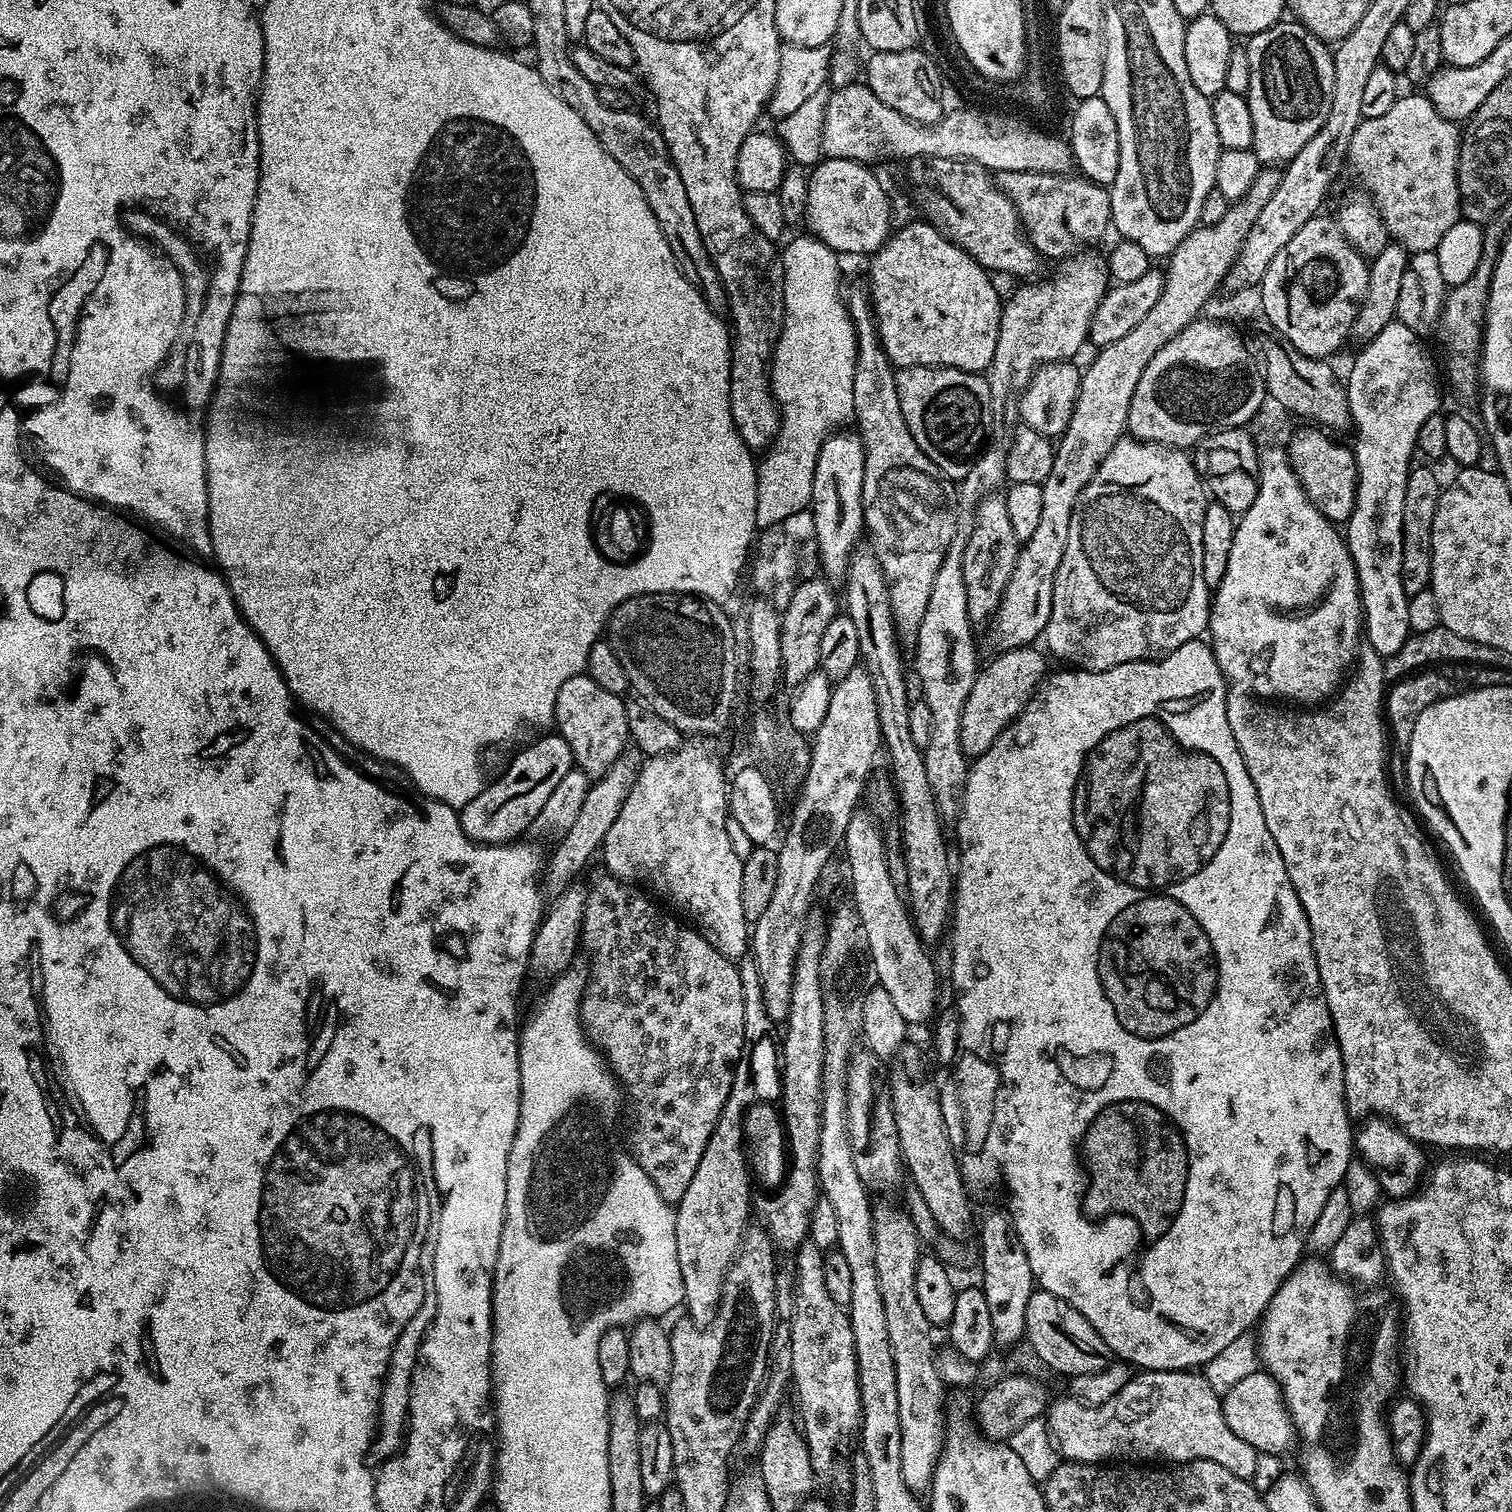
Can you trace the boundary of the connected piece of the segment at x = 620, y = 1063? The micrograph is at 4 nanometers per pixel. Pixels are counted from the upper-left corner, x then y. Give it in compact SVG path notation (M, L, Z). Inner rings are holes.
M604 874L601 875L601 880L596 880L587 889L584 897L584 910L582 913L582 919L580 921L580 940L582 941L582 948L588 951L588 960L592 963L592 969L587 969L586 983L584 985L584 996L580 1000L580 1021L584 1024L584 1033L587 1034L588 1039L604 1053L605 1060L608 1061L608 1067L612 1069L612 1073L615 1074L617 1081L622 1085L623 1091L632 1099L632 1108L636 1111L636 1129L632 1132L632 1148L630 1147L631 1155L642 1166L642 1170L646 1170L646 1174L654 1182L654 1186L658 1190L658 1194L662 1194L662 1198L668 1204L673 1206L679 1204L682 1194L686 1194L686 1186L690 1186L690 1178L694 1178L694 1170L698 1170L698 1162L702 1159L703 1151L706 1150L707 1143L710 1142L711 1132L715 1128L715 1124L718 1122L719 1115L722 1114L723 1104L727 1100L727 1095L730 1094L732 1075L735 1072L736 1063L740 1058L740 1051L743 1048L743 994L742 994L742 982L739 981L739 970L737 965L733 961L728 960L723 954L720 953L717 948L710 946L710 942L705 936L701 936L699 931L695 927L689 926L687 923L681 922L675 915L667 916L663 912L665 909L661 907L659 903L651 904L642 893L639 892L639 887L626 884L623 880L616 880L614 877Z

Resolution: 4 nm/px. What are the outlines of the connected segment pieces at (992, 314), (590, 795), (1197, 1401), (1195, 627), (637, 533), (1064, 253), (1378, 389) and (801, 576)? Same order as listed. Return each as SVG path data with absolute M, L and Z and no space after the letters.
M921 220L905 228L897 227L870 260L870 295L882 346L888 360L897 369L957 368L963 372L983 373L992 364L994 346L998 346L1002 296L1000 300L988 269L939 232L931 222Z
M625 750L614 758L614 766L606 770L606 774L599 777L589 787L586 794L586 802L578 810L578 818L574 818L574 826L559 837L560 845L552 854L552 861L546 864L546 892L549 897L561 896L563 892L577 879L576 876L588 864L592 855L599 853L604 846L604 839L614 826L614 820L618 818L618 810L622 810L622 802L626 802L626 794L630 794L630 786L634 786L636 776L640 772L642 756L639 751Z
M1185 1370L1182 1372L1141 1371L1139 1374L1133 1375L1128 1384L1122 1386L1122 1390L1118 1390L1118 1394L1114 1398L1110 1398L1110 1402L1102 1402L1102 1406L1088 1406L1083 1404L1081 1400L1063 1399L1053 1399L1049 1403L1046 1419L1048 1421L1048 1430L1052 1433L1055 1447L1058 1449L1061 1457L1073 1464L1103 1465L1105 1462L1167 1462L1169 1465L1179 1466L1191 1464L1193 1460L1205 1460L1206 1462L1218 1462L1218 1466L1226 1466L1226 1470L1230 1470L1230 1474L1234 1474L1246 1481L1253 1479L1252 1475L1255 1474L1256 1467L1260 1464L1261 1457L1258 1455L1256 1448L1250 1446L1250 1442L1242 1442L1242 1438L1238 1438L1235 1428L1226 1426L1226 1408L1225 1405L1224 1408L1220 1405L1220 1400L1222 1400L1221 1393L1214 1391L1210 1386L1210 1382L1206 1382L1206 1378L1196 1370Z
M1121 438L1114 450L1106 454L1094 478L1084 487L1076 503L1070 522L1070 538L1066 538L1066 554L1062 554L1058 574L1054 578L1054 602L1050 606L1050 622L1046 622L1042 637L1043 643L1048 643L1047 651L1052 651L1058 659L1065 660L1068 663L1065 665L1073 669L1101 672L1135 660L1158 660L1161 656L1177 652L1183 644L1199 641L1205 635L1210 611L1210 589L1206 586L1206 578L1202 578L1202 522L1209 502L1209 493L1196 472L1193 457L1187 451L1168 448L1164 444L1148 444L1145 440L1135 438Z
M597 490L588 507L590 550L611 568L635 569L652 553L654 542L652 508L640 496L621 494L619 490Z
M998 172L994 176L997 188L1010 198L1020 216L1029 242L1041 257L1049 256L1063 262L1079 253L1087 244L1096 244L1107 232L1112 222L1109 189L1093 184L1079 175L1050 176L1040 172Z
M1392 321L1388 323L1381 331L1363 347L1365 348L1355 360L1349 374L1348 380L1346 379L1345 392L1347 394L1349 417L1351 418L1353 427L1356 426L1356 434L1358 436L1356 444L1354 443L1354 451L1356 453L1356 472L1357 472L1357 486L1356 486L1356 500L1355 508L1351 512L1351 517L1346 522L1344 530L1345 543L1348 546L1348 552L1351 554L1352 561L1355 562L1356 573L1359 578L1360 599L1361 599L1361 611L1362 616L1362 630L1364 633L1365 641L1367 645L1374 649L1379 656L1383 659L1388 659L1393 656L1402 648L1408 637L1412 634L1409 618L1409 600L1408 595L1405 592L1405 587L1402 585L1402 515L1405 509L1406 498L1406 484L1408 482L1408 476L1412 469L1412 462L1410 462L1412 456L1415 457L1417 451L1417 438L1418 433L1422 430L1422 425L1428 420L1429 417L1437 415L1440 404L1440 386L1438 384L1438 378L1440 374L1438 366L1436 366L1433 360L1428 356L1427 350L1420 344L1418 338L1419 333L1408 326L1403 326L1400 321Z
M805 510L798 514L790 514L790 518L782 518L774 526L763 529L759 533L758 539L754 544L754 551L750 556L750 576L752 572L752 584L757 588L761 597L767 598L777 606L783 606L790 602L794 590L802 582L813 579L820 568L820 551L816 541L816 531L814 530L814 518L811 511Z

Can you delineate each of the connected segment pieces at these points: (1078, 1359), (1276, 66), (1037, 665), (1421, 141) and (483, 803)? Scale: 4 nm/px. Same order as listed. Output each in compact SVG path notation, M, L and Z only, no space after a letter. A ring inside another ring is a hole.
M1033 1290L1030 1302L1026 1302L1024 1335L1041 1365L1052 1372L1061 1372L1064 1378L1094 1374L1114 1360L1110 1346L1102 1342L1102 1334L1098 1334L1098 1330L1070 1306L1070 1302L1043 1290Z
M1281 22L1270 30L1262 30L1247 41L1246 51L1250 62L1250 84L1246 95L1250 106L1250 119L1254 122L1254 142L1251 151L1255 152L1264 166L1284 166L1296 157L1322 130L1330 114L1330 102L1334 102L1334 62L1329 45L1309 32L1299 22Z
M1029 646L1001 651L985 668L983 665L977 671L970 698L966 700L963 710L960 731L962 750L969 758L978 757L990 750L1004 730L1016 723L1020 713L1035 696L1049 671L1048 664L1044 661L1045 653L1040 653L1038 649L1039 647Z
M1420 94L1420 96L1401 95L1400 99L1394 102L1394 106L1390 106L1388 113L1382 114L1382 118L1363 119L1358 126L1358 130L1354 130L1354 138L1348 147L1347 163L1350 165L1350 168L1353 168L1353 170L1364 179L1364 184L1368 187L1368 189L1366 189L1367 195L1376 201L1376 206L1379 208L1381 216L1384 217L1384 224L1388 227L1389 237L1394 238L1395 243L1401 244L1409 254L1414 252L1435 252L1446 230L1448 230L1450 226L1454 226L1454 224L1461 219L1461 197L1456 175L1456 171L1459 168L1461 137L1461 129L1457 127L1453 121L1449 120L1443 112L1439 112L1439 110L1429 102L1427 95L1424 94Z
M541 735L530 746L521 747L521 752L509 762L508 769L493 784L492 781L485 783L474 802L459 809L462 830L470 839L478 844L511 844L535 825L542 806L546 806L546 798L554 794L558 782L562 782L574 766L566 738L551 735Z

